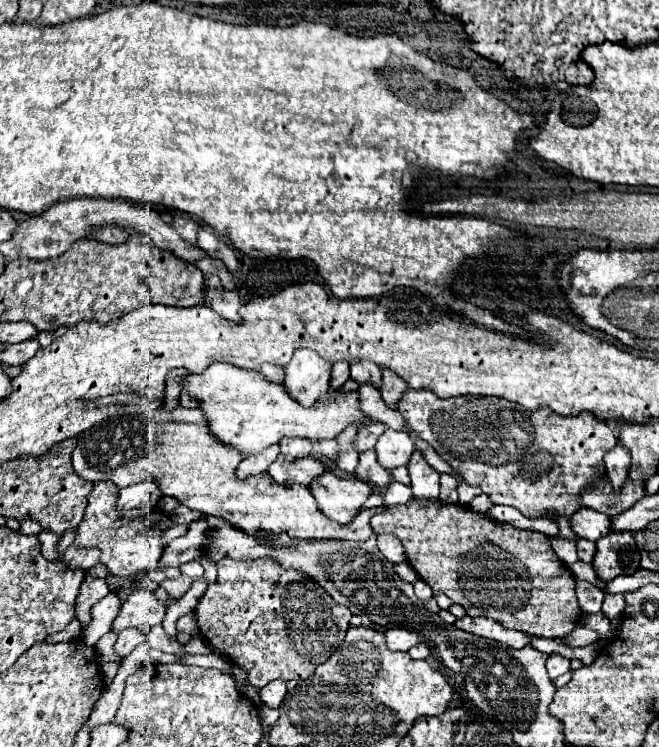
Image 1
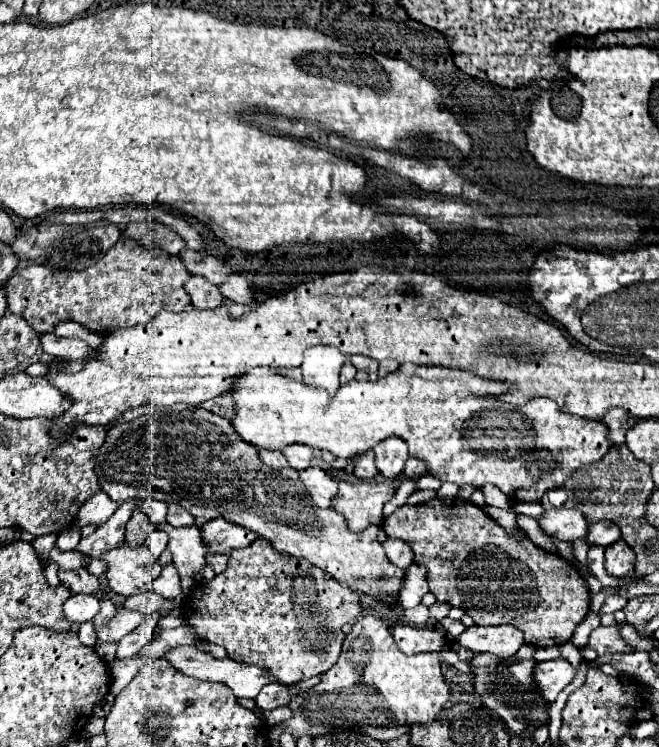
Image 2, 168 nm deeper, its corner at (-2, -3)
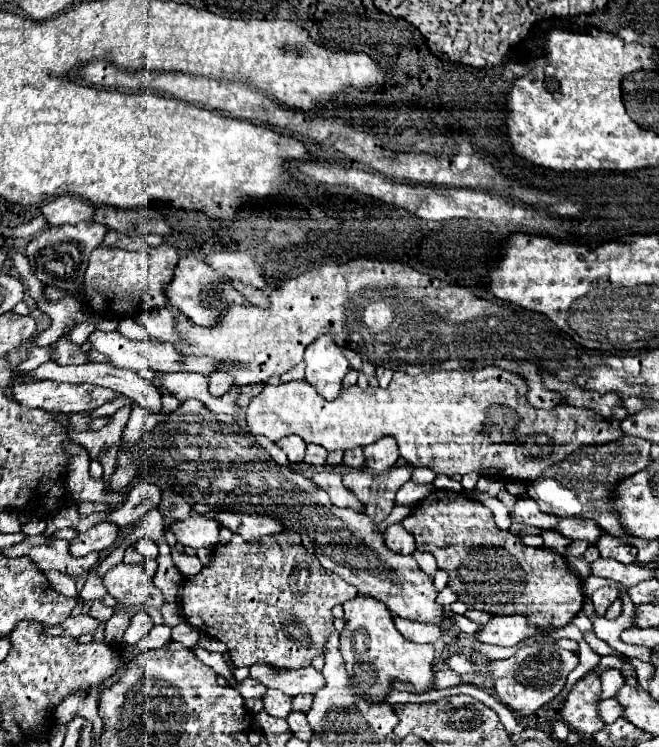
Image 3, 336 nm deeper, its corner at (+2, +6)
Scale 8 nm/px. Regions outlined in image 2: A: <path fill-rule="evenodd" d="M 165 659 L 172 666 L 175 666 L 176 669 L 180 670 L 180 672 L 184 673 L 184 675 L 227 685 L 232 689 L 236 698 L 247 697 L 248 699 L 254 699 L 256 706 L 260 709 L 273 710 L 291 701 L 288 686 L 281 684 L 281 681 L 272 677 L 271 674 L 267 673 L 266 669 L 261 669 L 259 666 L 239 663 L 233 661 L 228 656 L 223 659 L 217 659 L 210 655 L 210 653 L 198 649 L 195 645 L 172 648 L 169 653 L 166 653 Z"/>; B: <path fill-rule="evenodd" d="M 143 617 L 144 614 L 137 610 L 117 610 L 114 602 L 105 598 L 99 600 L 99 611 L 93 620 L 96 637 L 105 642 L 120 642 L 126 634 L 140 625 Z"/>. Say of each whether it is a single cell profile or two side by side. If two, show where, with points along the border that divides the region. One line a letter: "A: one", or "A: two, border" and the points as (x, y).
A: two, border (280, 683), (270, 682), (254, 699)
B: two, border (116, 609), (106, 622), (95, 627)

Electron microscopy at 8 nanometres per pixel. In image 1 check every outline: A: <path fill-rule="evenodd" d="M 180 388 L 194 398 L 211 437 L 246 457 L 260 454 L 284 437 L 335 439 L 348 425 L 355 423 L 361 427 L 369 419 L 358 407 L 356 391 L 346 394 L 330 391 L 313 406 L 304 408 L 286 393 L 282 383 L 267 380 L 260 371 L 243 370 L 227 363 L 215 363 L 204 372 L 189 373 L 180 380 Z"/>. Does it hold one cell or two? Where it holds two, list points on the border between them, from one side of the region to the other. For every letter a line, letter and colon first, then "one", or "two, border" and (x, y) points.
A: one

